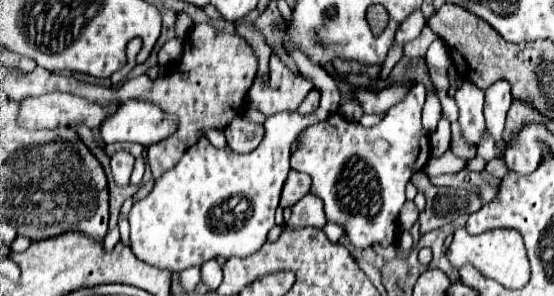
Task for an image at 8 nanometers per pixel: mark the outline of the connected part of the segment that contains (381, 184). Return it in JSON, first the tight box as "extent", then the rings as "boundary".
{"extent":[291,83,431,249],"boundary":[[[423,83],[413,85],[407,99],[391,107],[383,121],[369,129],[333,113],[329,119],[309,125],[297,137],[299,145],[291,154],[291,169],[311,175],[315,195],[323,199],[325,207],[331,207],[327,221],[343,225],[357,249],[367,249],[375,243],[389,247],[397,237],[397,217],[405,203],[405,185],[431,155],[429,135],[421,125],[425,95]]]}

